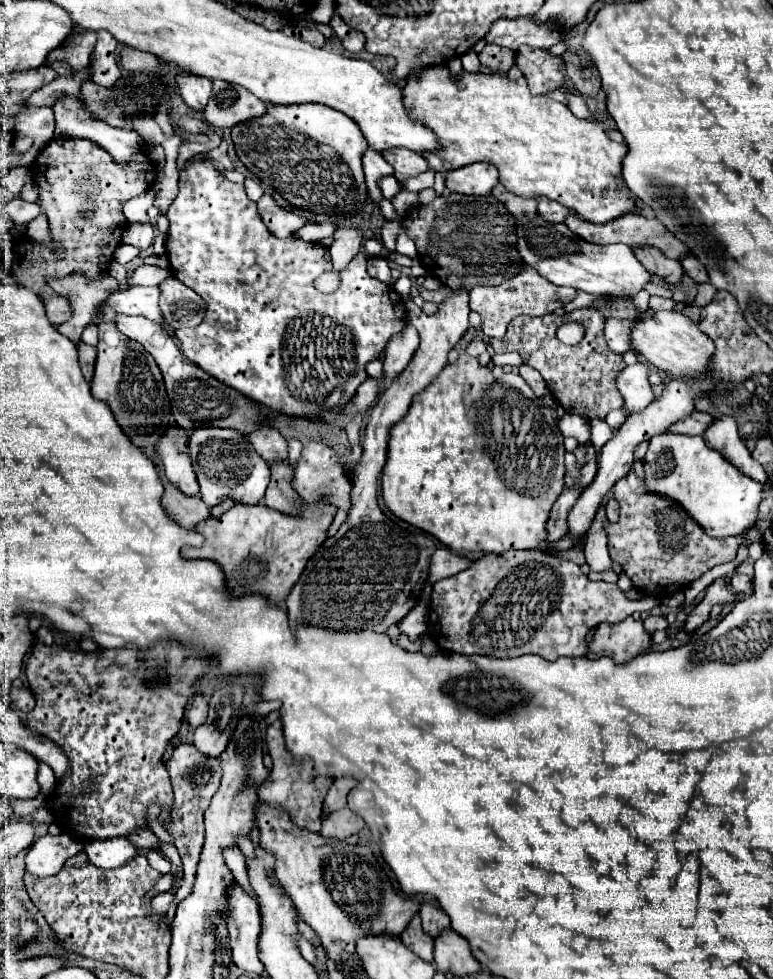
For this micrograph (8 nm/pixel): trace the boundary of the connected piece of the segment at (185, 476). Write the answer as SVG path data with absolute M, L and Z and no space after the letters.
M170 427L164 437L158 441L156 451L162 459L162 467L166 477L184 493L184 495L200 495L198 481L188 457L188 431L180 427Z

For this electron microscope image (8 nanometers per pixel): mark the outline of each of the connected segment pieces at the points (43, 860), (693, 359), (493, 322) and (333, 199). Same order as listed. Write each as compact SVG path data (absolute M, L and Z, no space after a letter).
M70 833L40 837L26 855L26 871L34 877L50 877L62 869L64 861L82 851L82 841Z
M656 311L656 317L644 321L640 319L632 329L632 347L660 371L668 373L670 377L684 377L686 381L708 377L706 365L714 353L714 343L696 327L696 323L676 311Z
M532 267L522 269L516 277L496 285L496 287L476 287L470 291L470 309L482 317L482 333L488 337L504 337L508 323L518 315L548 315L558 307L570 303L576 295L572 287L558 287L540 277Z
M266 105L266 109L264 117L232 127L234 147L246 169L298 209L324 215L362 211L368 197L362 171L366 141L358 125L326 105Z

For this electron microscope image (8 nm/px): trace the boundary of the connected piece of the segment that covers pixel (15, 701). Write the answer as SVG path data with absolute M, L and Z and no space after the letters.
M10 687L10 703L12 703L16 709L24 711L24 713L32 711L32 709L34 709L32 691L26 689L26 687Z

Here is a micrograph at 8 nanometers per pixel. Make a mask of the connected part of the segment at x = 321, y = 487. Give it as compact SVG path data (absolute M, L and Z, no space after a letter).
M312 441L312 443L308 443L308 445L304 445L304 451L302 451L302 457L300 457L300 461L294 465L294 489L298 491L298 495L306 501L306 503L310 503L310 505L314 505L314 503L318 503L318 501L326 501L326 503L330 503L330 505L334 505L336 509L350 509L350 489L352 489L352 485L350 485L350 475L348 475L348 471L344 469L344 463L342 463L342 459L338 457L338 453L332 449L332 447L328 447L328 445L324 445L324 443L316 443L316 441Z

